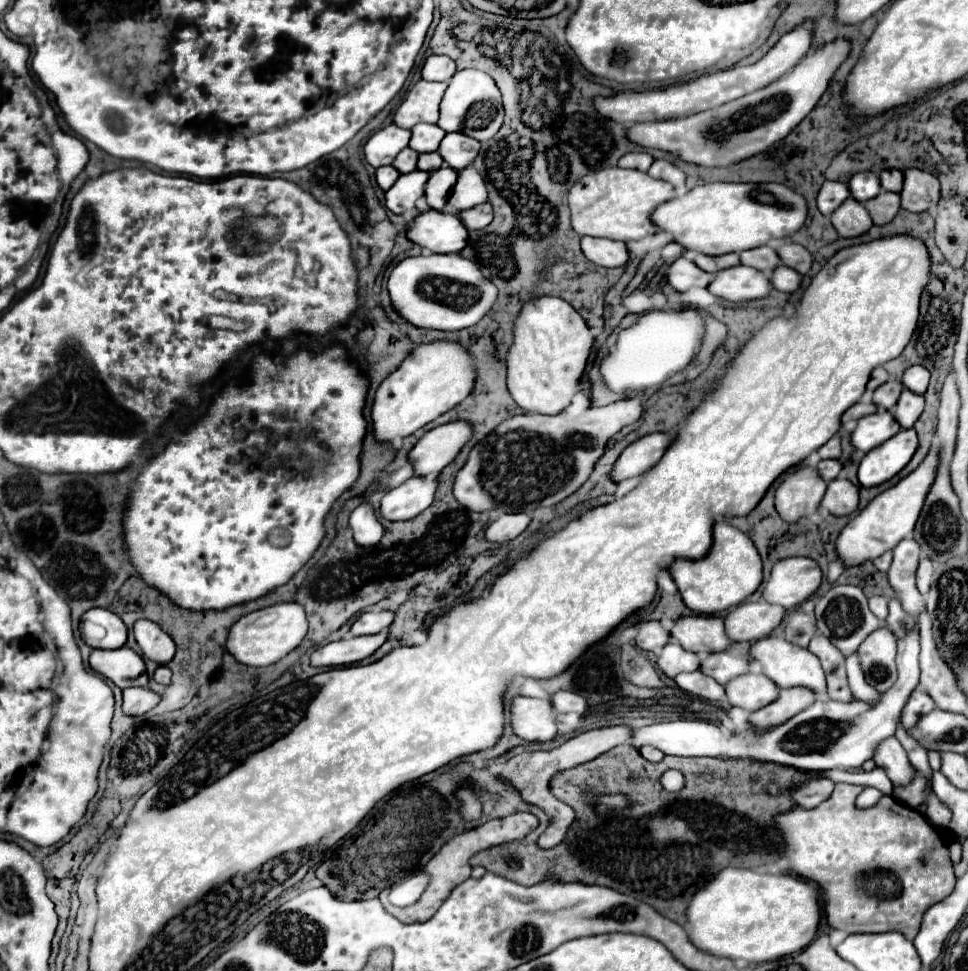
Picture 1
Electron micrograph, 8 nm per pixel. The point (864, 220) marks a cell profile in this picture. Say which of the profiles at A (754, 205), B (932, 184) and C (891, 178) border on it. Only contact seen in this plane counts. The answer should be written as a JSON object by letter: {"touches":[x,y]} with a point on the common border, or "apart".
{"A":"apart","B":"apart","C":"apart"}

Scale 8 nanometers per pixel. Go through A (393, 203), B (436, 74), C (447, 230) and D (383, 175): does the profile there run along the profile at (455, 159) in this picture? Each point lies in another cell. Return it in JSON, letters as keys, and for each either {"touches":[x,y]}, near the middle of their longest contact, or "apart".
{"A":"apart","B":"apart","C":"apart","D":"apart"}

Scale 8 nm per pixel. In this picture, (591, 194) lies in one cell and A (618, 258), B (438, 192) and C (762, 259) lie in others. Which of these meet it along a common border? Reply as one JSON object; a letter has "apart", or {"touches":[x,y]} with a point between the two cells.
{"A":{"touches":[604,237]},"B":"apart","C":"apart"}

